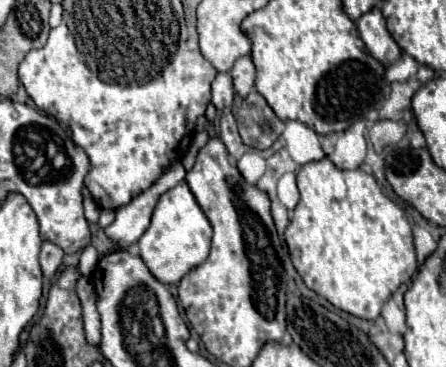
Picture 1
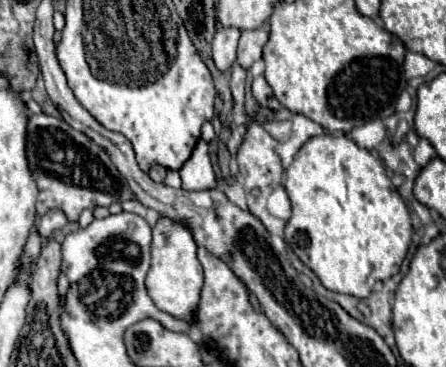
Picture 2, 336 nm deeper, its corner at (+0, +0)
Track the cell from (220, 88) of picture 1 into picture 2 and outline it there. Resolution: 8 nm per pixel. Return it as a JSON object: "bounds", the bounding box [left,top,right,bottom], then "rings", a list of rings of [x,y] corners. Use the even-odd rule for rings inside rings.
{"bounds":[212,27,240,73],"rings":[[[218,27],[214,41],[212,41],[212,57],[216,67],[226,73],[236,63],[236,47],[238,47],[240,31]]]}

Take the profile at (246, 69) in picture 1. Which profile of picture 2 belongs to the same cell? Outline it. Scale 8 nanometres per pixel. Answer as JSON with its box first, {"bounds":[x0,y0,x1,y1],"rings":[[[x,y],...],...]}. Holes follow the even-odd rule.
{"bounds":[238,27,268,69],"rings":[[[260,27],[254,31],[242,31],[240,43],[238,43],[238,63],[244,69],[250,69],[252,63],[262,59],[262,47],[268,39],[268,27]]]}

